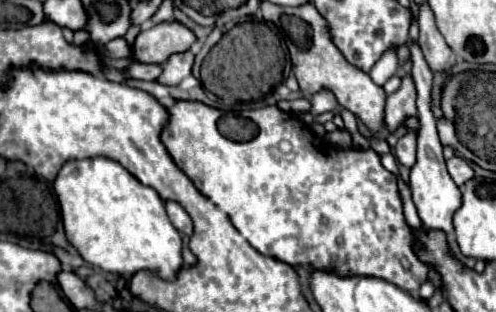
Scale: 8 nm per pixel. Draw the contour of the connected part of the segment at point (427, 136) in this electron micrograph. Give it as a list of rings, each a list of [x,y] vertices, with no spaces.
[[[410,42],[410,62],[412,62],[412,76],[416,82],[418,90],[418,118],[420,118],[420,130],[418,130],[418,160],[410,170],[410,190],[412,190],[412,200],[416,204],[418,216],[424,222],[424,226],[434,228],[434,230],[444,230],[446,234],[454,232],[452,226],[452,216],[454,212],[462,206],[462,194],[452,184],[452,178],[448,176],[446,162],[442,156],[442,144],[438,140],[436,118],[430,110],[430,90],[432,90],[432,70],[426,62],[422,62],[422,50],[418,44]]]

